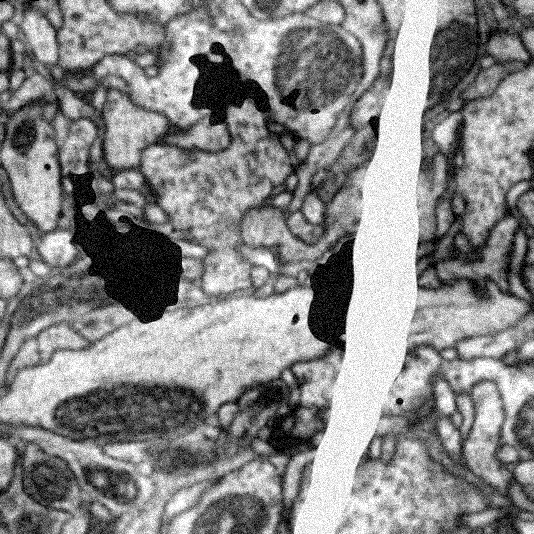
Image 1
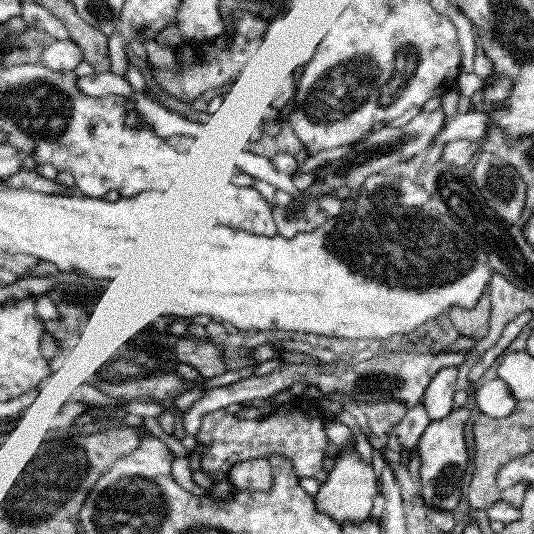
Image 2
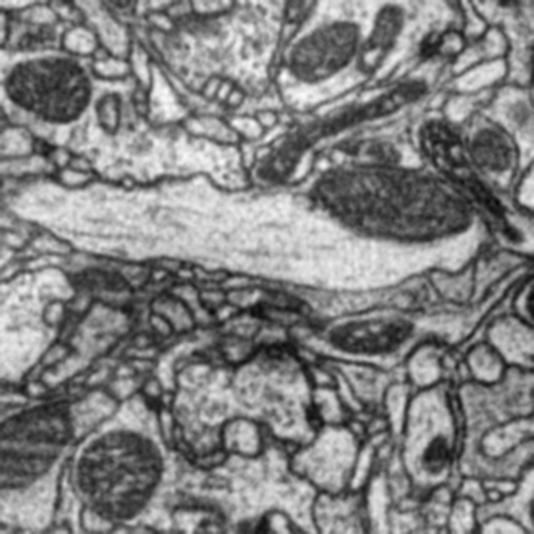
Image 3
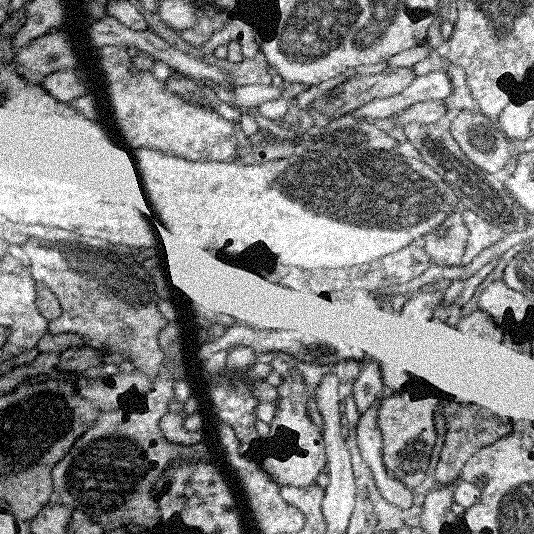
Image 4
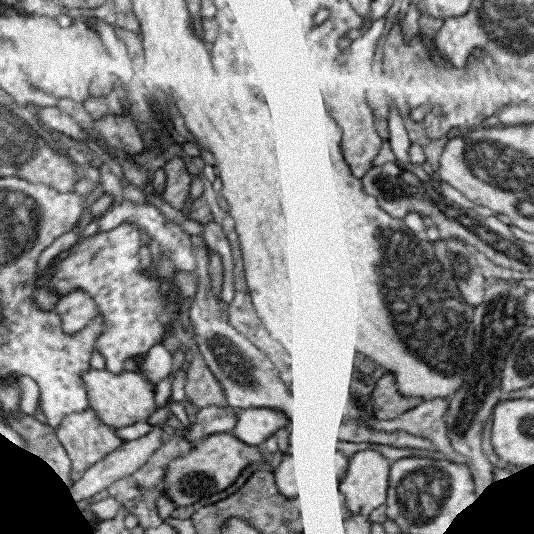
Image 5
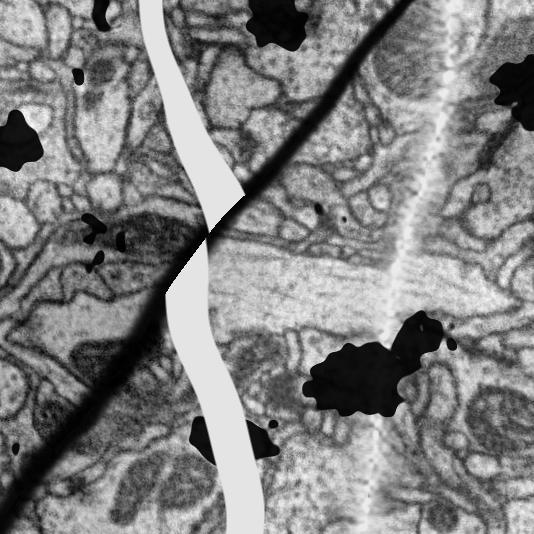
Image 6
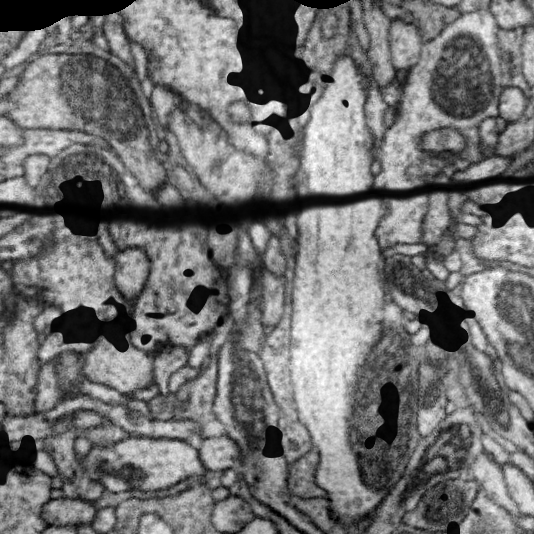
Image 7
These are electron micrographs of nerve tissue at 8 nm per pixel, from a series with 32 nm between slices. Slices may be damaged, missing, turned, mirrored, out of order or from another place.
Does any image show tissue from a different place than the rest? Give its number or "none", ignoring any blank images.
none

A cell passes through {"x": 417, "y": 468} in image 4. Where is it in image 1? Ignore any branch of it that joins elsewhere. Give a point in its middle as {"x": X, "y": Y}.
{"x": 28, "y": 154}

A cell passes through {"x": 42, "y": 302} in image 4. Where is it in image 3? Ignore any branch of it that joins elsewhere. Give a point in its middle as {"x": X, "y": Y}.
{"x": 56, "y": 313}

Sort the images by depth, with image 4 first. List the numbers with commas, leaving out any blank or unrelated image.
4, 2, 5, 3, 7, 6, 1

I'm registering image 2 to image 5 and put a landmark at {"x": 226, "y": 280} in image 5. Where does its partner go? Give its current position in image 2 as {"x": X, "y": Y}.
{"x": 316, "y": 354}

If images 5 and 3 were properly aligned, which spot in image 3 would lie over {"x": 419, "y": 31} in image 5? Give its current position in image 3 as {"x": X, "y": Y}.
{"x": 181, "y": 25}

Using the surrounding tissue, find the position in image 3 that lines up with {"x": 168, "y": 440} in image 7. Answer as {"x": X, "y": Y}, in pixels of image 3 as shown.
{"x": 406, "y": 419}

